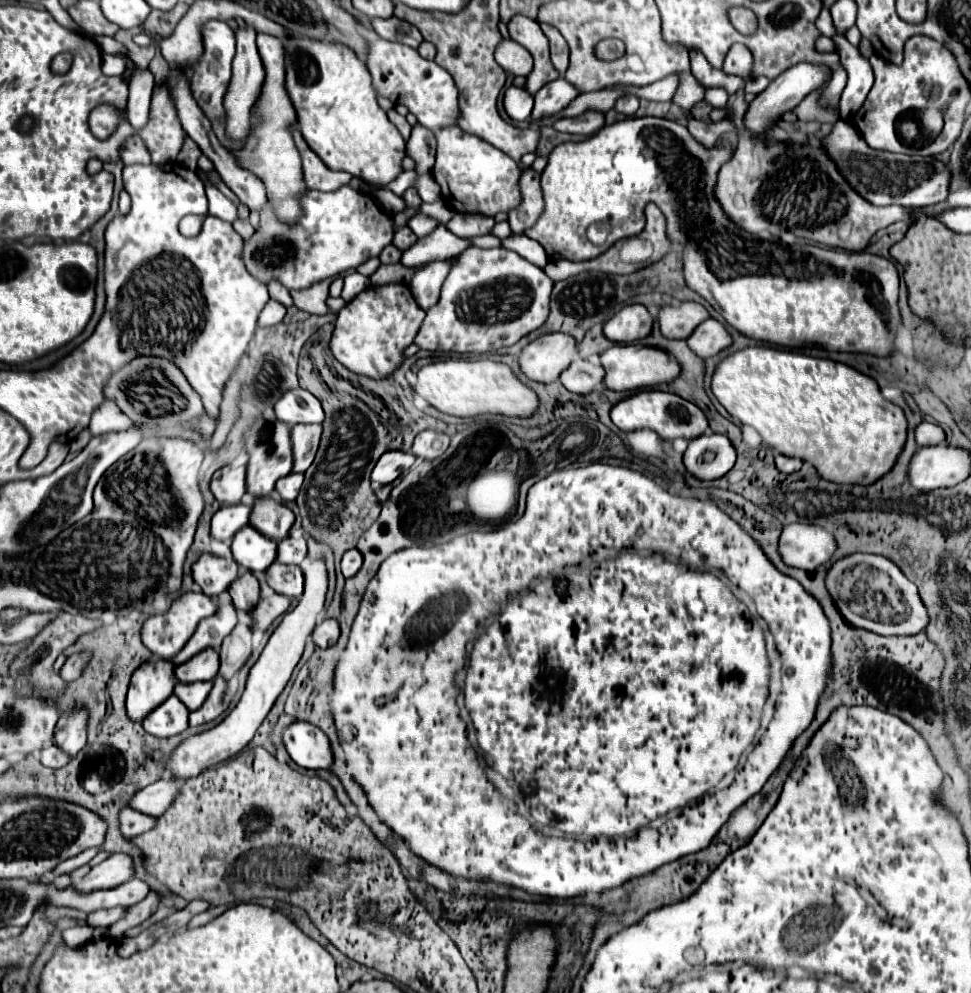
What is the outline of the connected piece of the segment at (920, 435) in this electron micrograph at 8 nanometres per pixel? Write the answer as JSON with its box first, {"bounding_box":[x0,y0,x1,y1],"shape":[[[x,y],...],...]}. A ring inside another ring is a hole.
{"bounding_box":[915,422,945,446],"shape":[[[921,422],[915,428],[915,442],[917,446],[933,446],[933,444],[941,444],[945,438],[943,430],[933,424],[933,422]]]}

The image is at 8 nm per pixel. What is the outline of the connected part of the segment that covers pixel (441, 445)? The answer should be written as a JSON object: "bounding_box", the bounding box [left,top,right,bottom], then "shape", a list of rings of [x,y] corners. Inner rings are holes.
{"bounding_box":[411,430,449,460],"shape":[[[423,430],[421,434],[417,434],[411,452],[425,460],[433,460],[433,458],[441,456],[447,450],[447,446],[449,446],[447,434],[435,432],[435,430]]]}

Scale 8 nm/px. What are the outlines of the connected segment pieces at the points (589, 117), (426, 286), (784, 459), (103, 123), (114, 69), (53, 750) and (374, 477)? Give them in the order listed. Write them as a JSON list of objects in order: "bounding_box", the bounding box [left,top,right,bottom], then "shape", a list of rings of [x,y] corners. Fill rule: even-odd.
[{"bounding_box":[553,110,605,134],"shape":[[[587,110],[583,112],[581,116],[577,118],[563,118],[563,120],[557,120],[553,124],[555,130],[559,132],[569,132],[569,134],[593,134],[597,132],[599,128],[603,128],[605,124],[605,114],[603,112],[593,112],[593,110]]]},{"bounding_box":[409,262,449,310],"shape":[[[429,262],[415,272],[415,276],[409,282],[409,288],[423,310],[427,310],[431,304],[439,300],[439,290],[447,274],[449,262]]]},{"bounding_box":[775,454,803,474],"shape":[[[777,454],[777,456],[775,456],[775,464],[777,464],[777,468],[779,468],[781,472],[791,474],[791,472],[801,470],[803,460],[799,460],[799,458],[789,458],[789,456],[783,456],[783,454]]]},{"bounding_box":[91,104,121,140],"shape":[[[102,104],[95,108],[91,112],[91,130],[93,130],[93,135],[100,140],[107,139],[114,132],[116,116],[121,116],[121,112],[107,104]]]},{"bounding_box":[101,54,125,76],"shape":[[[103,54],[101,72],[103,72],[105,76],[121,76],[121,74],[125,74],[125,64],[123,64],[123,60],[117,58],[117,56]]]},{"bounding_box":[39,746,67,768],"shape":[[[47,746],[39,754],[39,762],[47,768],[61,768],[67,764],[67,756],[57,746]]]},{"bounding_box":[371,450,415,484],"shape":[[[393,450],[393,452],[385,452],[377,466],[373,468],[371,472],[371,482],[377,482],[377,484],[391,484],[395,478],[401,476],[401,472],[405,468],[409,468],[411,464],[415,462],[415,456],[409,454],[409,452],[399,452],[399,450]]]}]

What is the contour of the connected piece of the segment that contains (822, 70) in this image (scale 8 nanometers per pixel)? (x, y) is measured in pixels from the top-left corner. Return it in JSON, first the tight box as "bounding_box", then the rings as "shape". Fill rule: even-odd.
{"bounding_box":[745,62,831,136],"shape":[[[801,62],[801,64],[791,66],[789,70],[785,70],[783,74],[779,74],[779,76],[749,104],[749,110],[747,110],[747,114],[745,114],[745,126],[747,126],[755,136],[763,136],[763,132],[765,132],[767,126],[775,124],[783,112],[797,108],[799,102],[801,102],[807,94],[819,90],[819,88],[829,80],[829,76],[831,76],[831,70],[829,70],[827,66],[823,66],[823,64]]]}

